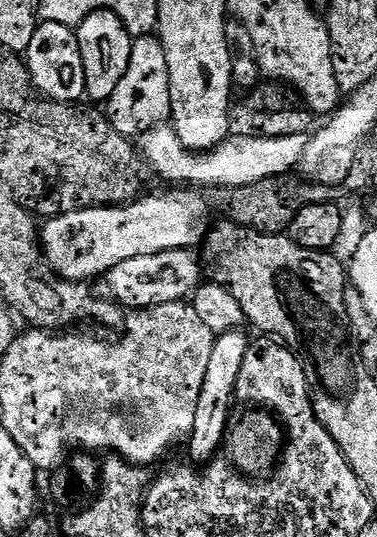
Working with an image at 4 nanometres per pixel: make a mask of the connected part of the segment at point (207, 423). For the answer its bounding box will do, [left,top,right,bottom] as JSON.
[188,329,251,464]

